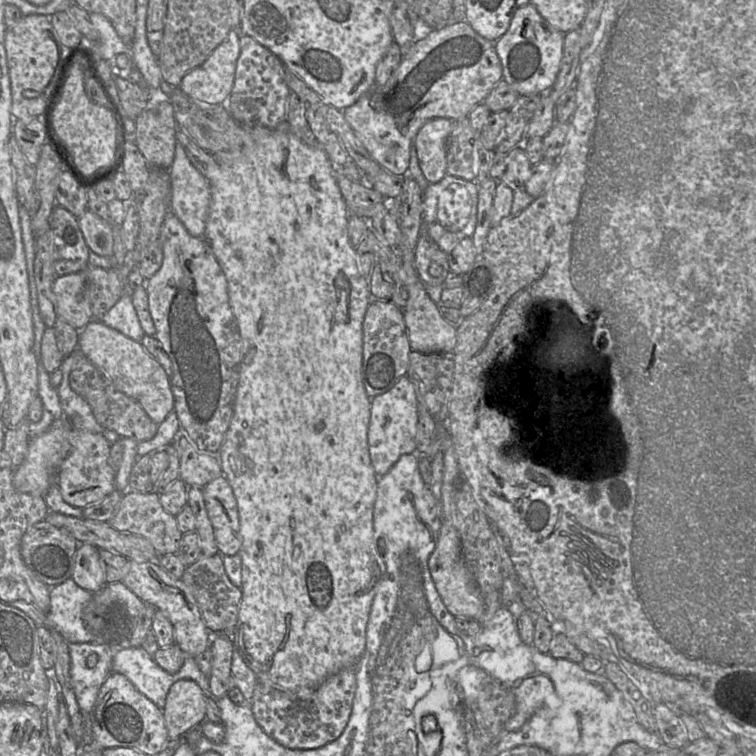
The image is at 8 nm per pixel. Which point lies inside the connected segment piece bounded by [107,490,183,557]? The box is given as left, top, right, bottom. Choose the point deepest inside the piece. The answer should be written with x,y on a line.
140,513

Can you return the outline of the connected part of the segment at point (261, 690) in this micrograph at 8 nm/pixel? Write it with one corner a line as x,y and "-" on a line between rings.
356,666
345,668
310,691
290,692
256,679
250,707
261,729
290,749
316,749
338,738
345,729
356,690

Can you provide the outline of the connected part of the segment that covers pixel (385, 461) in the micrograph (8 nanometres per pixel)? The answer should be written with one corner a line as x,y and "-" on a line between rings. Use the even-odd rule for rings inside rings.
407,376
401,377
386,393
371,398
367,441
371,463
378,477
387,474
402,455
416,453
418,418
415,388

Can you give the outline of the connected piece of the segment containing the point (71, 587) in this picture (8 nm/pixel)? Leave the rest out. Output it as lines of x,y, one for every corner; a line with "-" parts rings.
69,578
50,588
50,609
47,614
22,600
8,605
25,613
36,625
57,631
68,643
96,642
96,635
92,634
83,620
83,611
92,595

